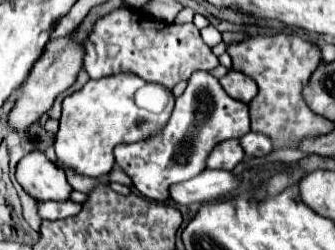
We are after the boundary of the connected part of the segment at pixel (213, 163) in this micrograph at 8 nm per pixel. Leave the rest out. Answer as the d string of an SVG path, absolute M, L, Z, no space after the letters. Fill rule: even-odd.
M229 139L225 143L219 143L211 151L211 155L207 159L207 167L209 169L227 169L227 171L231 171L241 161L243 161L243 149L241 149L239 139Z

